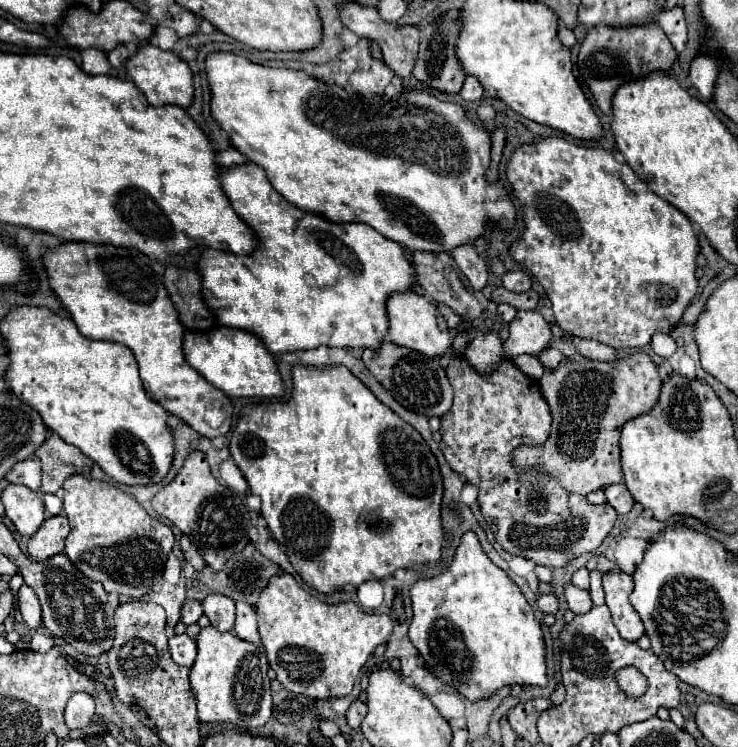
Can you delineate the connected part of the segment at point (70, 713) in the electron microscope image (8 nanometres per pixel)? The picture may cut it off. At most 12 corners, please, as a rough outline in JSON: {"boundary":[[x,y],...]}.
{"boundary":[[76,692],[64,710],[70,729],[94,726],[94,700]]}

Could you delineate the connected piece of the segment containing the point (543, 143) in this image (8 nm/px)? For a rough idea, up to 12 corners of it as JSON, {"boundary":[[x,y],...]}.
{"boundary":[[604,148],[510,154],[508,254],[612,348],[698,288],[678,208]]}

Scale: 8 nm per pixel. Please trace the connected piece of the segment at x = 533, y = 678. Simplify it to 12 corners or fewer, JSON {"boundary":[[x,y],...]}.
{"boundary":[[464,534],[410,590],[430,672],[468,700],[546,686],[540,624]]}

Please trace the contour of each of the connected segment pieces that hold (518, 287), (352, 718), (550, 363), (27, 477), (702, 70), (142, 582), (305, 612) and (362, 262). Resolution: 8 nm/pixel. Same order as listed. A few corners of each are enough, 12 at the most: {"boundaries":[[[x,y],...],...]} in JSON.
{"boundaries":[[[506,272],[502,286],[512,292],[526,292],[532,278],[526,272]],[[354,700],[346,720],[354,730],[366,716],[366,702]],[[556,348],[536,354],[546,368],[556,368],[564,358]],[[28,458],[10,470],[8,480],[40,492],[42,466]],[[698,54],[690,82],[704,100],[714,94],[718,66],[710,54]],[[72,474],[66,556],[140,598],[174,546],[132,494]],[[292,574],[256,604],[276,678],[350,694],[392,620],[326,604]],[[252,162],[220,184],[248,256],[204,248],[222,326],[272,354],[376,348],[404,248],[286,202]]]}

